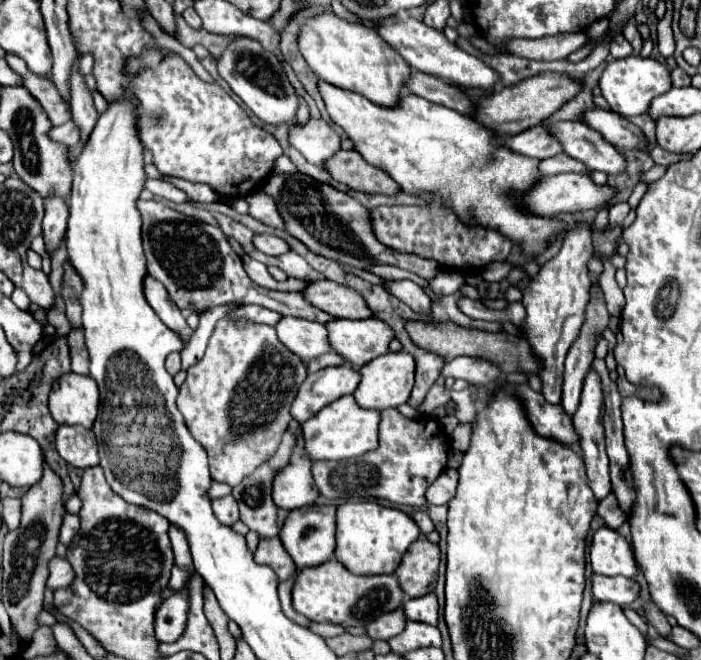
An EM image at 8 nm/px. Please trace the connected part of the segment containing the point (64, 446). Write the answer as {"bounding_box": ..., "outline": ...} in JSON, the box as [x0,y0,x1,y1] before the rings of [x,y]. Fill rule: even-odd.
{"bounding_box":[56,425,100,469],"outline":[[[60,425],[56,433],[56,449],[68,465],[80,469],[100,463],[94,431],[82,425]]]}

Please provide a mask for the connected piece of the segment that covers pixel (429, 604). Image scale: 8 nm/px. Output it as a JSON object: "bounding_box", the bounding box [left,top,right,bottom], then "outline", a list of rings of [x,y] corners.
{"bounding_box":[404,593,438,625],"outline":[[[428,593],[424,597],[416,597],[416,599],[408,599],[404,603],[404,613],[410,621],[438,625],[438,599],[434,593]]]}

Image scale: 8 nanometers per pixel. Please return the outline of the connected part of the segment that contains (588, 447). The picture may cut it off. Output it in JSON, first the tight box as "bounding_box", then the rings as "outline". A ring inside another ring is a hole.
{"bounding_box":[574,369,610,499],"outline":[[[590,369],[590,373],[586,375],[584,381],[584,389],[582,389],[582,399],[578,405],[578,411],[574,413],[574,427],[580,435],[580,447],[584,451],[584,461],[586,461],[586,477],[590,483],[590,489],[594,491],[596,499],[604,499],[610,491],[610,473],[608,473],[608,455],[604,449],[604,427],[602,427],[602,387],[600,387],[600,379],[598,375]]]}

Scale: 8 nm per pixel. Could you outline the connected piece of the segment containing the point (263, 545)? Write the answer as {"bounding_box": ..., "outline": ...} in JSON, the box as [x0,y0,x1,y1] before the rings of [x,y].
{"bounding_box":[254,537,296,583],"outline":[[[278,537],[260,539],[254,561],[260,565],[268,565],[278,575],[280,583],[296,575],[296,563],[290,559],[290,555],[286,555],[286,549],[282,547],[282,543],[278,543]]]}

